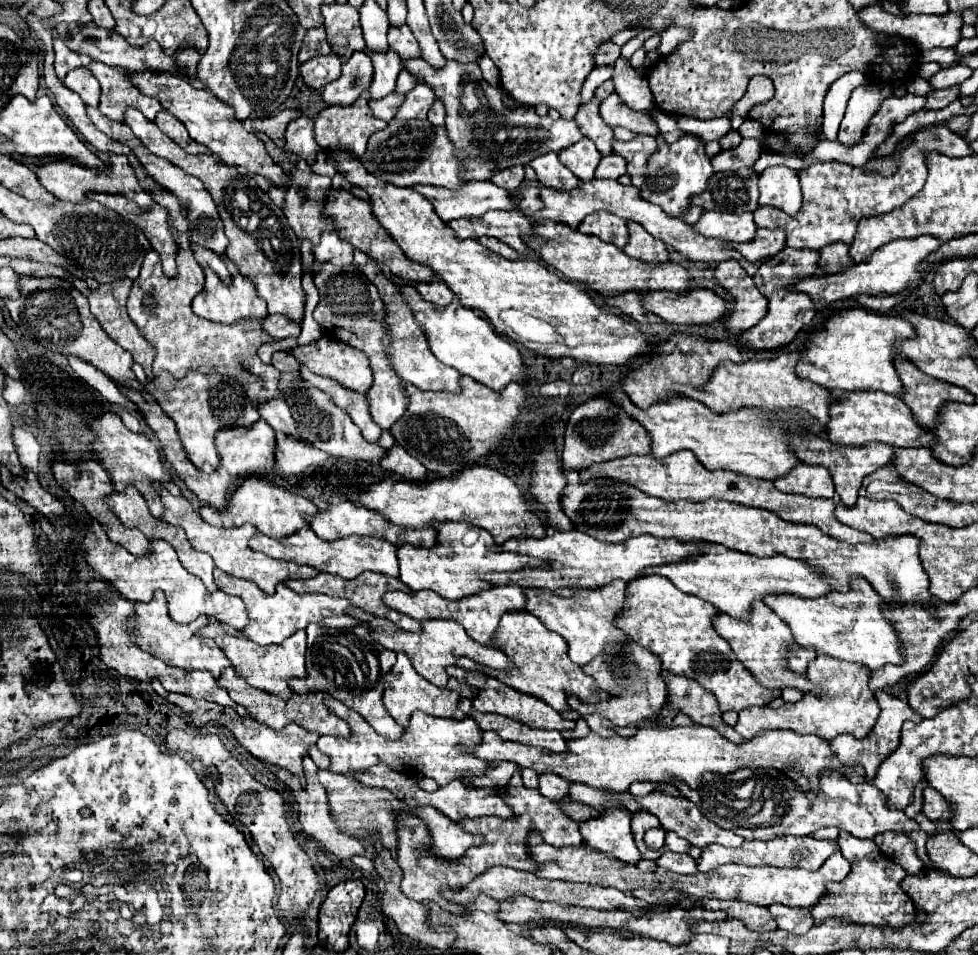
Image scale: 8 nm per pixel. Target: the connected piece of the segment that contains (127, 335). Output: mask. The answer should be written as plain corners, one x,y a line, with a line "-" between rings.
126,279
126,281
114,281
114,283
108,283
108,285
100,285
96,291
88,291
86,297
88,297
88,301
90,301
90,311
92,311
92,315
100,321
100,325
104,327
104,331
106,331
122,349
126,349
128,353
132,353
134,361
144,367
148,381
152,381
152,379
154,379
154,375
152,375
152,361
154,361
156,351
154,351
154,347
138,333
136,325
132,323
132,319
130,319
128,313
126,313
126,297
128,297
130,287
132,287
132,281
128,281
128,279

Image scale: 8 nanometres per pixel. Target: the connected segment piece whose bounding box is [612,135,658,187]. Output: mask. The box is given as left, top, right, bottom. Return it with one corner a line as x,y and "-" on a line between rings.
638,135
634,141
614,141
612,143
614,153
622,155
628,161
628,175
632,177
632,183
636,187
644,185
644,169
652,153
656,153
658,143
654,137

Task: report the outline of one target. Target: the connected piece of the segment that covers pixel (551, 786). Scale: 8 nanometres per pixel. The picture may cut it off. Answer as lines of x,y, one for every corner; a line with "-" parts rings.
542,773
542,775
540,775
540,785
538,785
538,789
540,789
542,795
550,797
552,801
560,801
560,799
568,797
570,785
572,785
572,783
568,783
568,779
562,779
562,777
556,775
556,773

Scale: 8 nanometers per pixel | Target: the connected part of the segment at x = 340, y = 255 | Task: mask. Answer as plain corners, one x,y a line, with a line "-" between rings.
324,231
320,237
318,247
312,247
312,253
316,257
314,265
320,267
324,261
330,261
334,265
348,265
352,263
352,253
354,247
350,243
346,243
338,231

